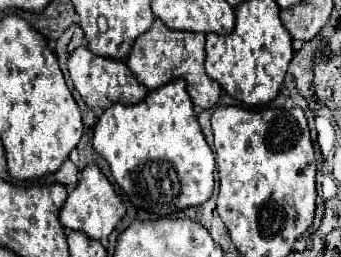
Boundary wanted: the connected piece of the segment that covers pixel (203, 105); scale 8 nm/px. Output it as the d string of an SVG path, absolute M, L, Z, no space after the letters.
M155 20L153 26L135 40L133 50L127 58L129 70L149 90L157 90L175 78L183 78L187 82L187 92L197 110L213 108L221 94L221 86L205 74L203 62L205 62L205 34L175 32L169 30L161 20Z

